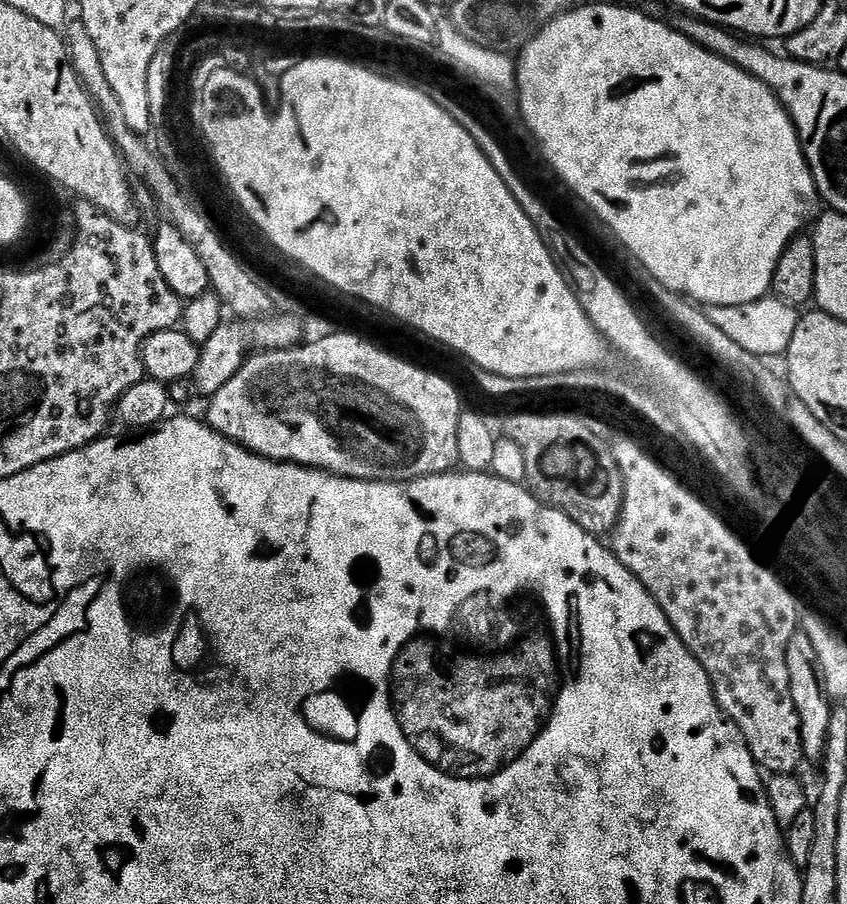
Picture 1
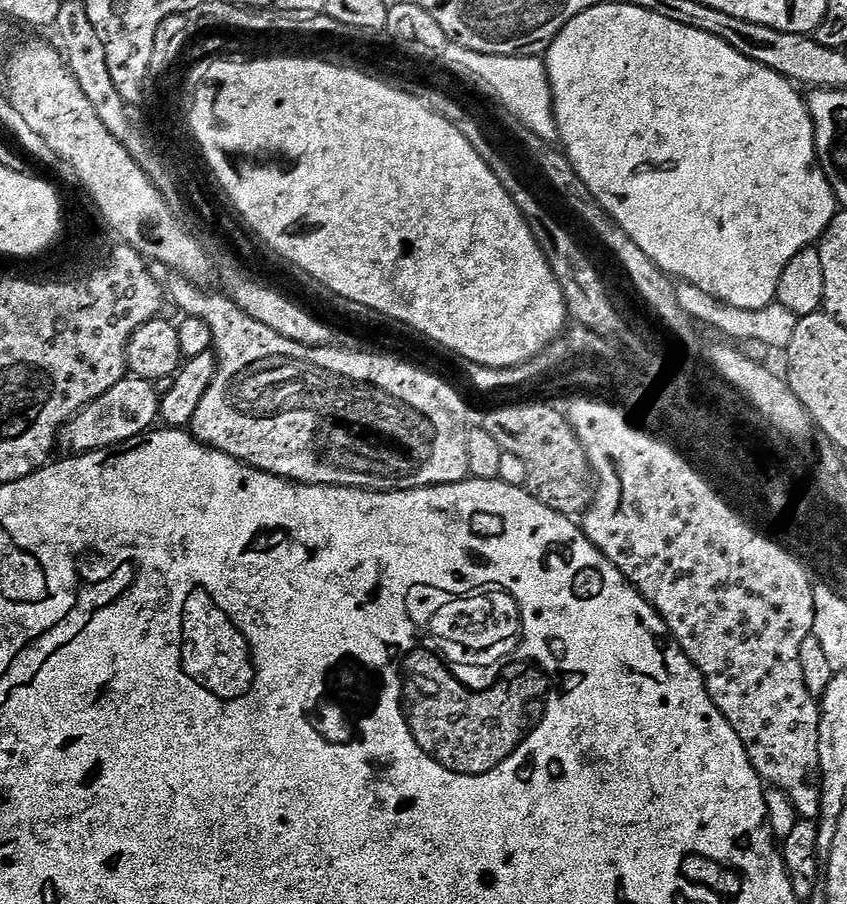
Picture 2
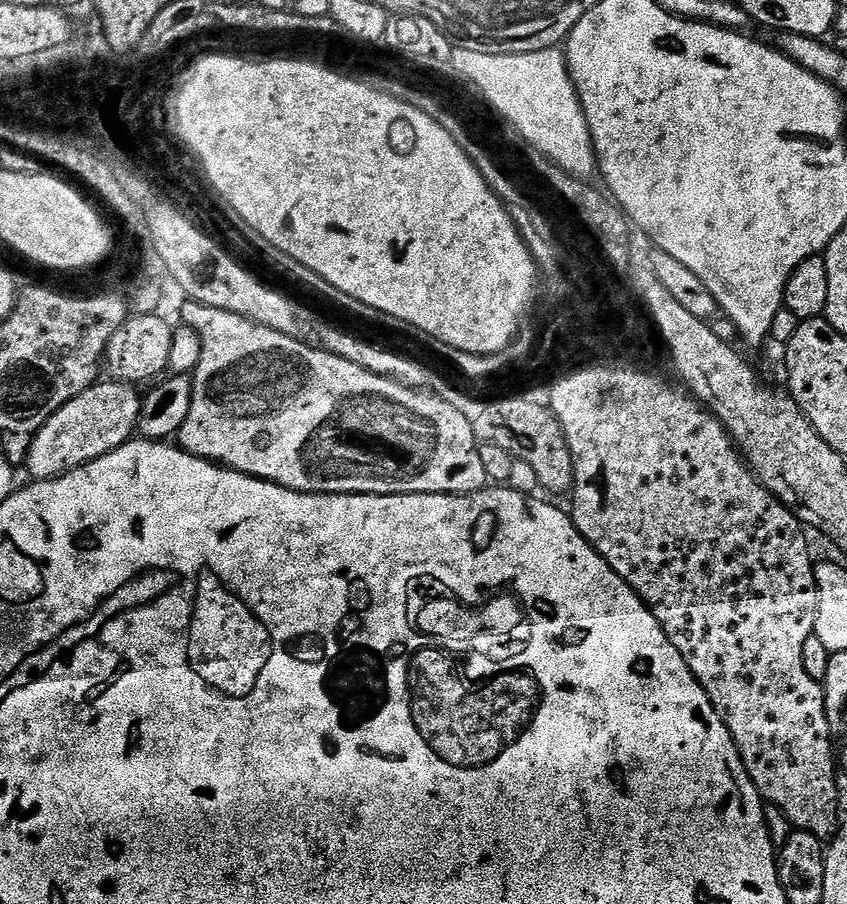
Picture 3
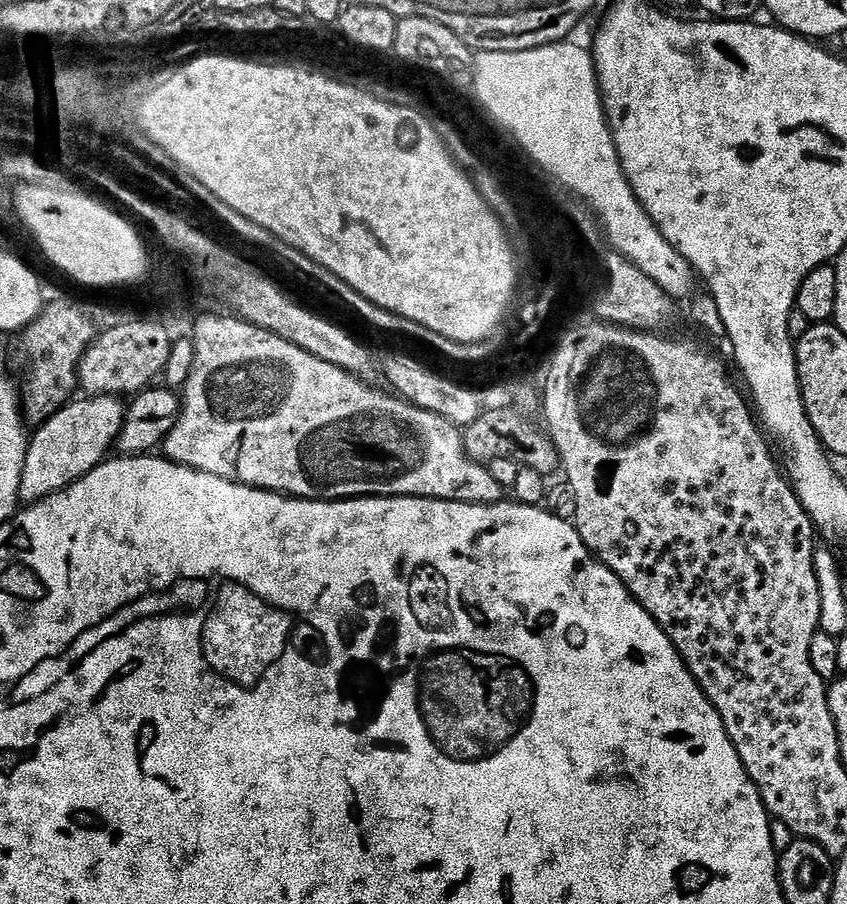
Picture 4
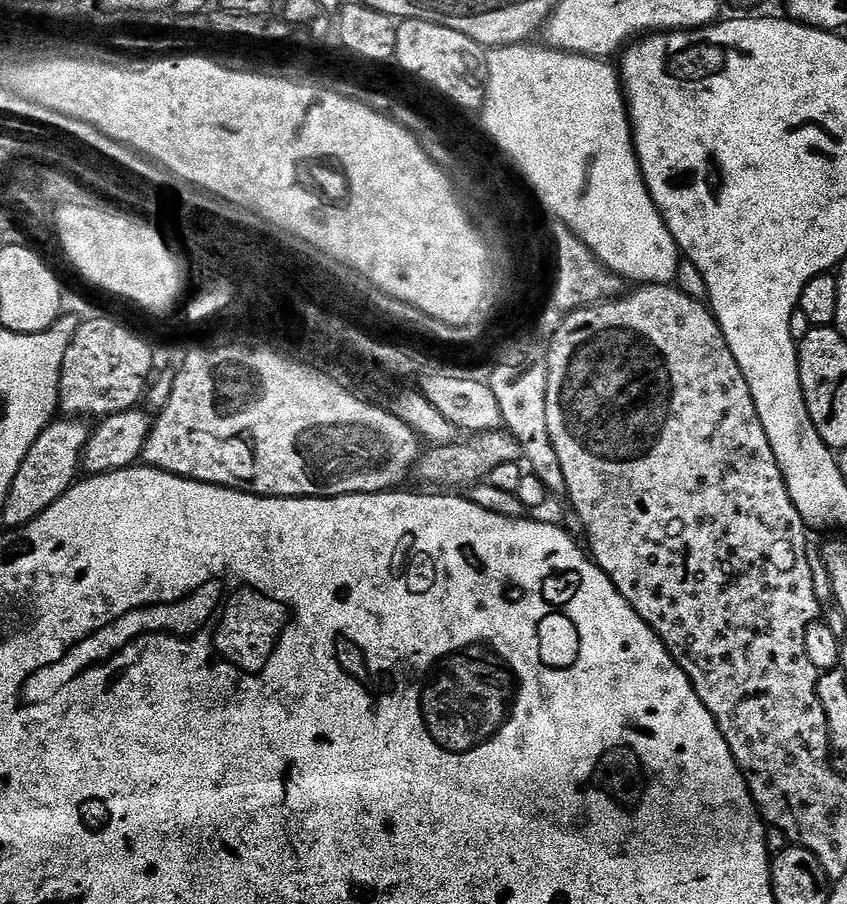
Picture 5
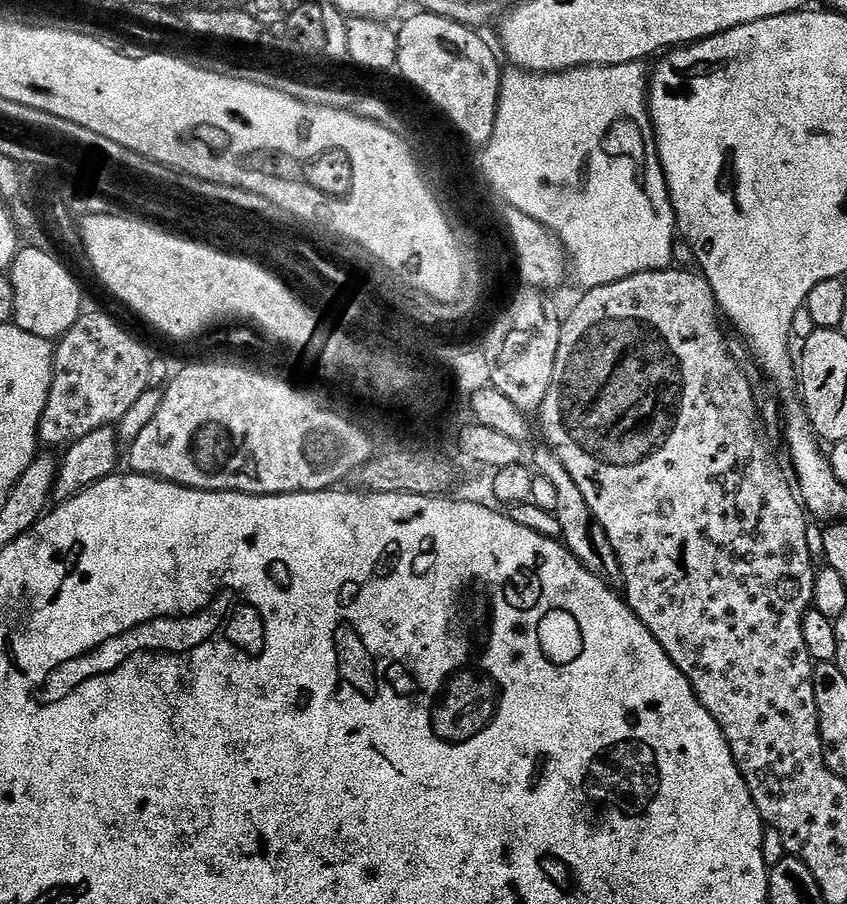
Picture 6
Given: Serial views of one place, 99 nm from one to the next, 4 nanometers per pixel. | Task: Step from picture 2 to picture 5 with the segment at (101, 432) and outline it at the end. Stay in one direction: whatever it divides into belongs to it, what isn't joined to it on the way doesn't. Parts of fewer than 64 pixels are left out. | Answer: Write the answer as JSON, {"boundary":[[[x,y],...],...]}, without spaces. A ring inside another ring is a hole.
{"boundary":[[[80,418],[57,419],[44,429],[34,446],[30,446],[22,466],[18,466],[18,474],[2,510],[5,529],[25,528],[31,520],[38,518],[38,514],[42,514],[42,510],[54,506],[54,502],[58,502],[58,498],[62,498],[62,494],[76,483],[82,472],[84,448],[90,435],[89,425],[84,424],[87,423]]]}

